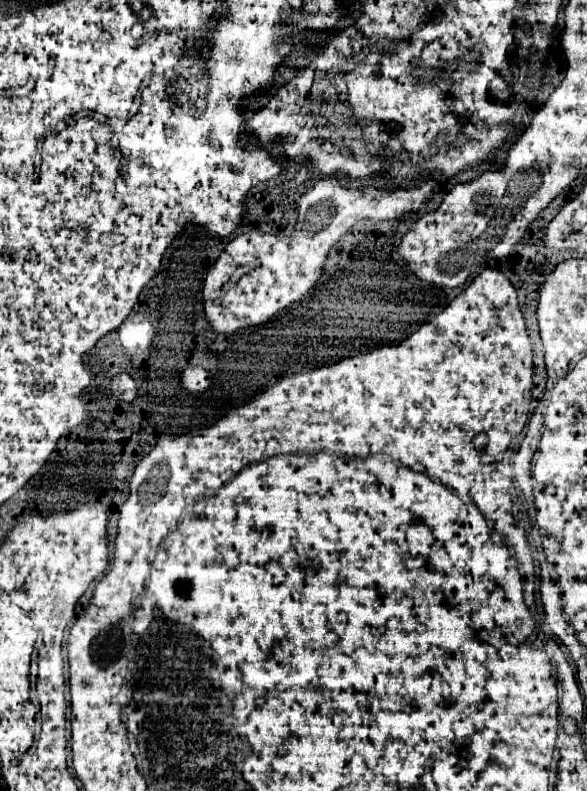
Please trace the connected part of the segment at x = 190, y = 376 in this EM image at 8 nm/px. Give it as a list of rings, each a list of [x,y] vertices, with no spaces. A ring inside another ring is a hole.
[[[188,366],[186,370],[182,370],[182,384],[190,392],[204,392],[210,384],[210,376],[200,366]]]

